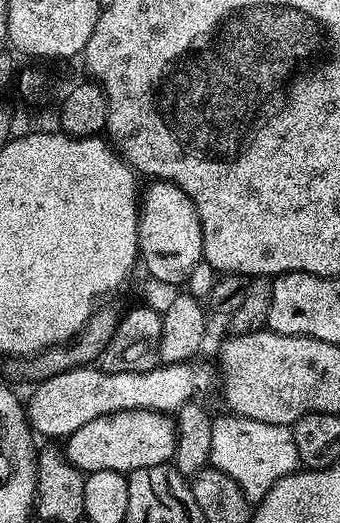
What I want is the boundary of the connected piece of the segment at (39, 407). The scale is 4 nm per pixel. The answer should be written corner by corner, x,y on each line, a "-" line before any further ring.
169,362
166,364
156,364
148,368
145,372
105,372
96,368
94,365
78,366
75,370
66,370
52,378
46,378
44,382
38,383
31,394
31,400
26,401
27,421
31,423
32,431
36,435
44,434
47,440
65,440
73,432
77,432
77,428
81,428
81,424
89,424
89,420
97,420
97,416
105,416
106,414
116,414
122,410
152,410
158,412
178,412
184,405
190,403
195,398
194,394
198,390
203,390
211,382
211,370
207,366
195,366
191,362

